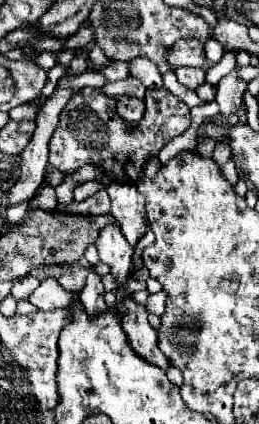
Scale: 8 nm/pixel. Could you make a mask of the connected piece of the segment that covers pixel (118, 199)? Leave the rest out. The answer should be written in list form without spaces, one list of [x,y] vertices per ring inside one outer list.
[[[111,183],[107,193],[111,197],[111,215],[117,219],[125,239],[135,247],[149,229],[145,197],[137,191],[135,185],[127,183]]]

